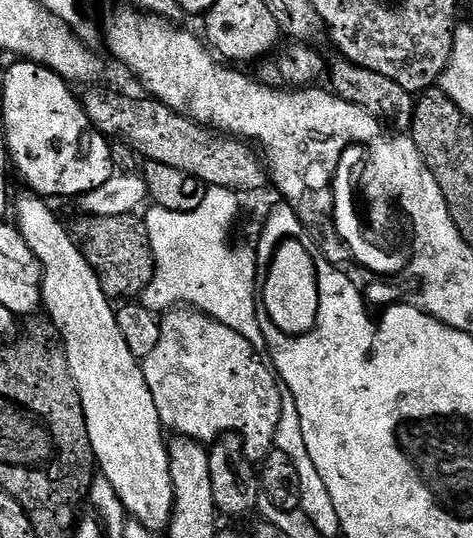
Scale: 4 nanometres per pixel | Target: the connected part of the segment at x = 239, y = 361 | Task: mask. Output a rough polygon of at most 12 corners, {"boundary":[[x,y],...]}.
{"boundary":[[192,309],[141,368],[162,424],[261,461],[283,394],[247,337]]}

